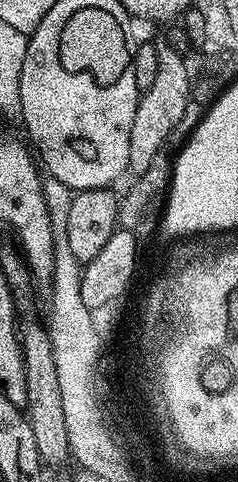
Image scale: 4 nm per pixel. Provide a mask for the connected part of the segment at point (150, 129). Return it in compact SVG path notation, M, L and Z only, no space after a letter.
M161 42L157 44L159 54L159 67L155 70L155 82L143 93L140 93L137 109L135 110L135 122L131 122L131 150L129 151L128 171L140 174L151 166L151 158L159 154L159 150L165 146L171 130L183 118L183 110L187 110L191 99L191 72L185 65L185 56L172 44Z

